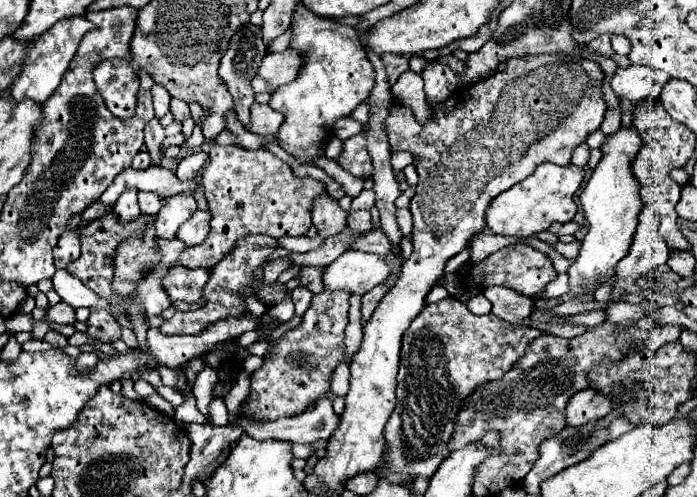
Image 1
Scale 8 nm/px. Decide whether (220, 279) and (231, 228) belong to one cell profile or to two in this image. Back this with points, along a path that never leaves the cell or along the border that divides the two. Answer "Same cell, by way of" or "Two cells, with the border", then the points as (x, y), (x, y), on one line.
Two cells, with the border (210, 271), (232, 251), (236, 241), (246, 235), (271, 235), (278, 240)

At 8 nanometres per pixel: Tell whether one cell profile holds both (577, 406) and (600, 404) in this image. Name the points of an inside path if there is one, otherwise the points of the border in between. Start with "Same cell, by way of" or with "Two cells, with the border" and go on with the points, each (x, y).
Same cell, by way of (588, 406)

